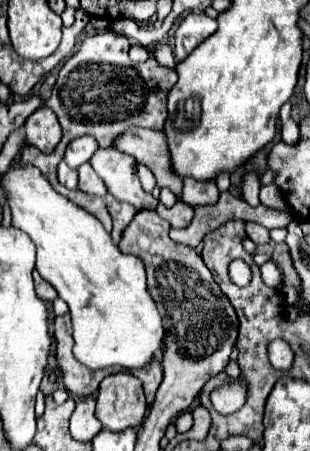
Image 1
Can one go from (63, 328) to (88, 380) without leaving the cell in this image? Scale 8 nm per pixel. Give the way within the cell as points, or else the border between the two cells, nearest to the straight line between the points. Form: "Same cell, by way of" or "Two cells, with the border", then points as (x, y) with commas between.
Same cell, by way of (71, 363)

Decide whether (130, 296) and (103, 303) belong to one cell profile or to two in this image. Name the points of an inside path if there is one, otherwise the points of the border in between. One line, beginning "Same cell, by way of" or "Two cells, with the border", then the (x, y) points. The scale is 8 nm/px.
Same cell, by way of (117, 298)

